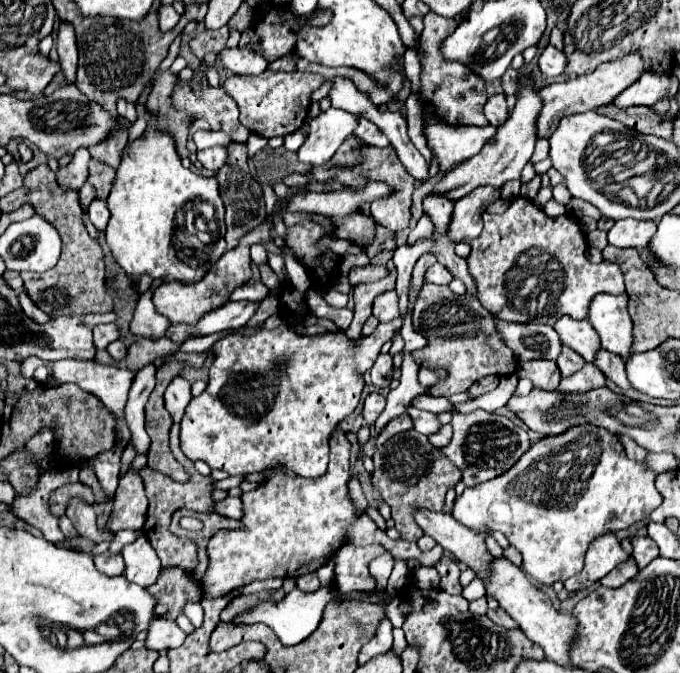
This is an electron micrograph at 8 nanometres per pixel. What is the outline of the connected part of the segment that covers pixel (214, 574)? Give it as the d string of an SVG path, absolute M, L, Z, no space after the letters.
M338 428L330 438L330 466L320 478L288 478L284 468L270 468L268 478L254 492L242 494L246 530L218 532L208 544L210 566L204 574L202 588L208 596L224 596L234 588L240 588L252 580L266 578L298 578L302 574L318 570L330 556L348 540L356 546L372 542L382 544L396 560L418 558L420 566L434 566L442 558L442 548L436 546L422 552L416 542L390 540L376 524L366 516L356 516L354 504L348 496L350 478L350 442Z

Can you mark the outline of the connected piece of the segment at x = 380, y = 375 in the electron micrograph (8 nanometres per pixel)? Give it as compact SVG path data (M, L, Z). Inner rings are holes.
M380 354L378 360L374 362L370 370L370 378L374 386L378 388L388 388L392 382L392 356L390 354Z

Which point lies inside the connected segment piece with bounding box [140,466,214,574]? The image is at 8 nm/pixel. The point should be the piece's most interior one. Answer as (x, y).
(166, 496)

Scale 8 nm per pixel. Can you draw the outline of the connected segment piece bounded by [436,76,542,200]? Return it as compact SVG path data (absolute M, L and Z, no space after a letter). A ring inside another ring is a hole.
M520 76L518 78L516 106L514 106L508 122L496 130L496 134L488 140L488 144L484 144L484 148L472 160L468 160L464 164L456 166L454 170L450 170L438 182L436 192L452 196L452 200L460 200L478 186L490 184L494 188L500 188L504 182L520 178L520 172L526 166L526 162L530 160L530 156L534 152L534 144L538 140L538 136L536 136L536 120L538 120L540 110L542 110L542 98L538 96L538 88L534 86L530 76Z

